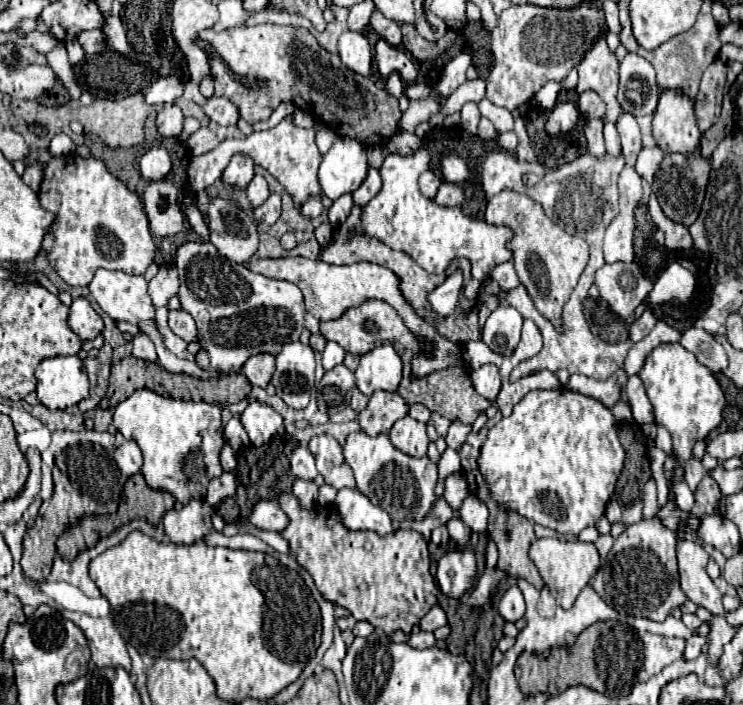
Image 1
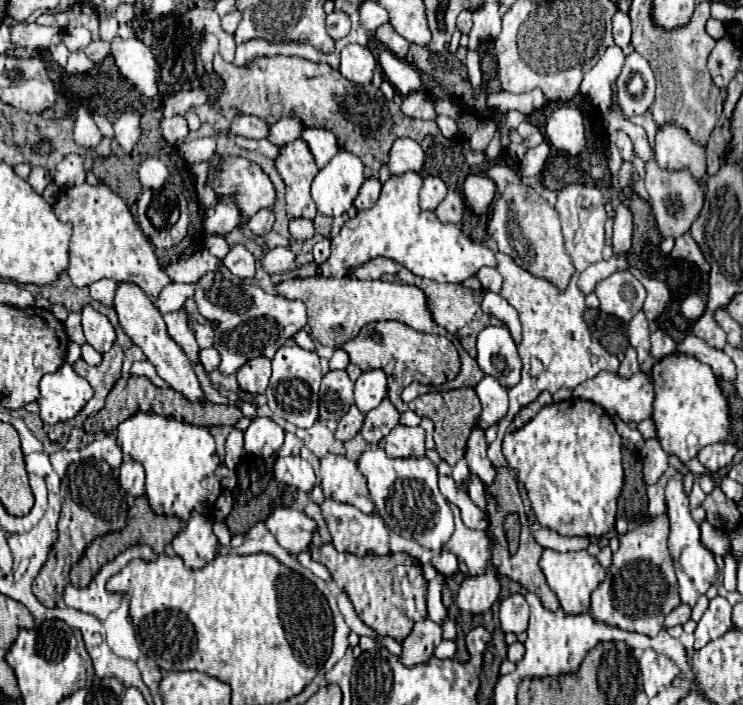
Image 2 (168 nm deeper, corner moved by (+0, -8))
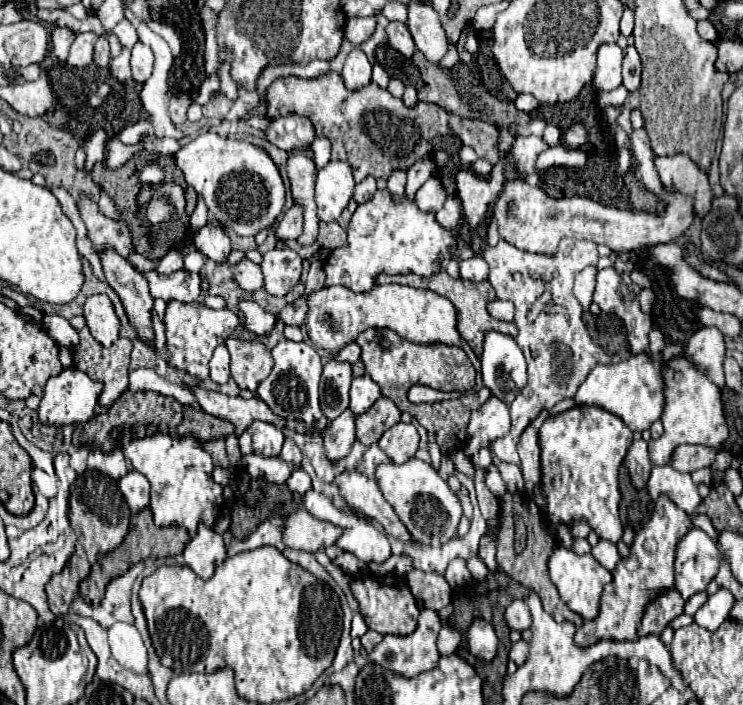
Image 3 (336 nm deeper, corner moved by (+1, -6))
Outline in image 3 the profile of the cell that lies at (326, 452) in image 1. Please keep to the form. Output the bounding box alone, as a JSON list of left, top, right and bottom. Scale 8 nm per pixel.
[334,471,412,541]

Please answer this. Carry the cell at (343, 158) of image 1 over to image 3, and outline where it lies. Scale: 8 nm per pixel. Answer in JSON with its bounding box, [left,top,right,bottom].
[316,161,354,221]

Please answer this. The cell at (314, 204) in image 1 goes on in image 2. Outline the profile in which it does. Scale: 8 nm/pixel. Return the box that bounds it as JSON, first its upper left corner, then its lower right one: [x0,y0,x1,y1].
[289,219,315,241]

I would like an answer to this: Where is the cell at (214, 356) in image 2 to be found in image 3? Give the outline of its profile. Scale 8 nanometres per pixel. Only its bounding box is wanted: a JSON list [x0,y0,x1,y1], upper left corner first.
[210,345,230,383]

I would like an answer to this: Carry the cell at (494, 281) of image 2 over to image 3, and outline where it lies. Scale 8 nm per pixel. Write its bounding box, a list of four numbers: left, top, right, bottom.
[460,255,490,283]

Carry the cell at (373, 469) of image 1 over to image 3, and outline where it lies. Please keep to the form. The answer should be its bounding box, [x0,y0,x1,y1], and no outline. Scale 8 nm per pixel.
[376,457,462,549]

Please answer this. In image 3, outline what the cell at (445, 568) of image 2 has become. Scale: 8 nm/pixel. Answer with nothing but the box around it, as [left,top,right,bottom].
[468,557,488,581]

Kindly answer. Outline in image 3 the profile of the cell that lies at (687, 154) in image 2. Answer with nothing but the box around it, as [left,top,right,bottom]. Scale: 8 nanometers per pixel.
[654,153,712,217]

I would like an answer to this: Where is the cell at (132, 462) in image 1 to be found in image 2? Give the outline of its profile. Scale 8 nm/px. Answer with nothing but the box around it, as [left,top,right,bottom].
[119,459,145,497]

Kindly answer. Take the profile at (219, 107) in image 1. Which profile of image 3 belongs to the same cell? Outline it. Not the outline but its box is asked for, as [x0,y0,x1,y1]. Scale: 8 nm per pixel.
[264,115,316,151]

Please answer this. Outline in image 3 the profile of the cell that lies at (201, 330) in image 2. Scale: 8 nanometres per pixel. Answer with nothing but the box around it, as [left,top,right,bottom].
[224,339,272,391]

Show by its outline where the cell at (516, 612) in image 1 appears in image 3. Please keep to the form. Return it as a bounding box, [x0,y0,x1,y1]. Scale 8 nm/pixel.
[504,599,530,631]

